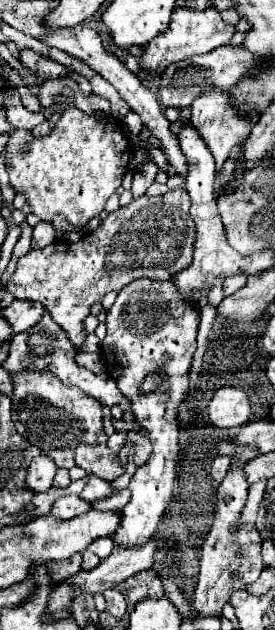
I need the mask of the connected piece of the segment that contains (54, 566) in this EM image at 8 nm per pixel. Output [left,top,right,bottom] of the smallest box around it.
[43,554,81,584]

